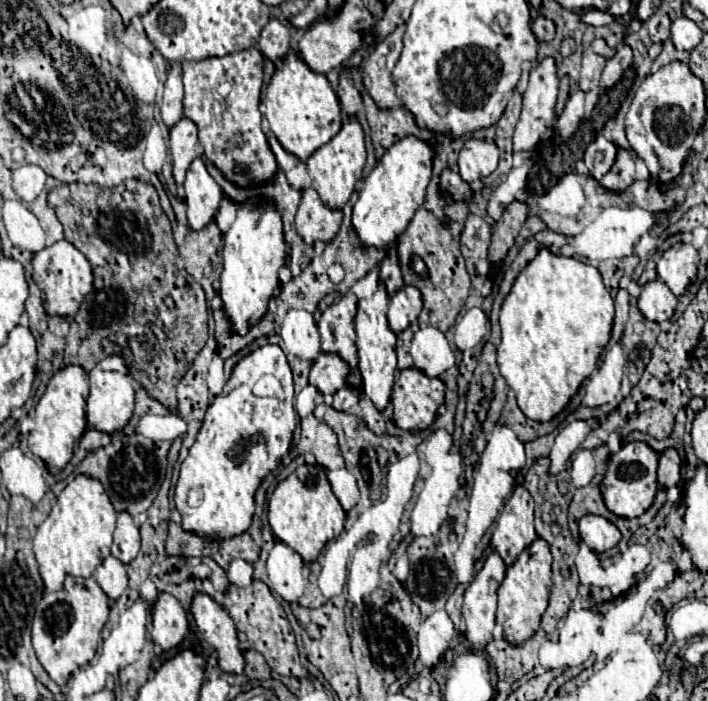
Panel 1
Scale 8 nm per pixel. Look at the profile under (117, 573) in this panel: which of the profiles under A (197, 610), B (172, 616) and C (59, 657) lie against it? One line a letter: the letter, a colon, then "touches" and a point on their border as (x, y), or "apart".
A: apart
B: apart
C: touches (102, 589)

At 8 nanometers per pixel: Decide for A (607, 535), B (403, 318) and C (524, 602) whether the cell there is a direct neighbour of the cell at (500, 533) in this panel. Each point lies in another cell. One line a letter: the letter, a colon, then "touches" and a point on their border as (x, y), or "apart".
A: apart
B: apart
C: touches (521, 552)

